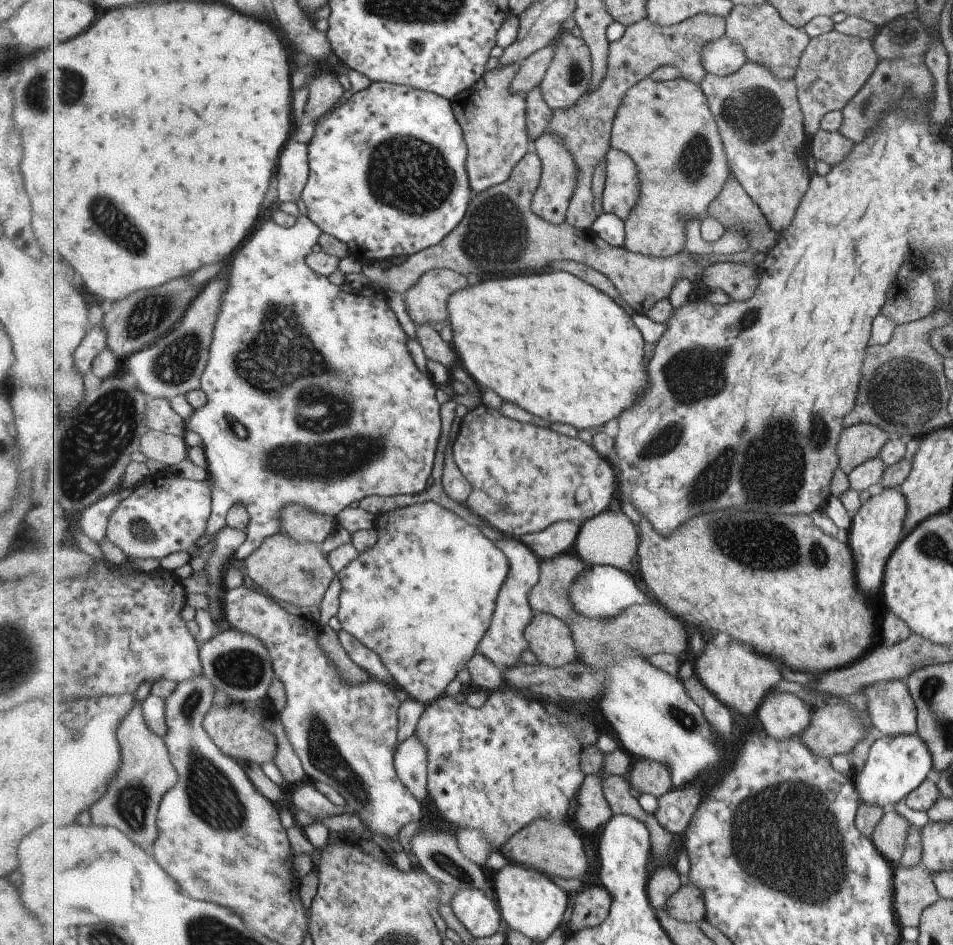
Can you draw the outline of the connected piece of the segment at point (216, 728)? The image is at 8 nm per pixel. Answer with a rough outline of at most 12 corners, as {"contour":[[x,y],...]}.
{"contour":[[268,700],[212,704],[203,726],[243,767],[275,762]]}

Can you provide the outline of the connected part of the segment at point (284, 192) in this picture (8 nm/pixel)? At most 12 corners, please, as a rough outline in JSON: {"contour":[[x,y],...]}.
{"contour":[[291,140],[279,160],[276,208],[297,202],[309,182],[306,144]]}

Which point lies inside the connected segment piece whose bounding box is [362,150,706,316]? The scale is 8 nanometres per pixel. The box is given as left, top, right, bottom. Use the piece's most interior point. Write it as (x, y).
(501, 236)

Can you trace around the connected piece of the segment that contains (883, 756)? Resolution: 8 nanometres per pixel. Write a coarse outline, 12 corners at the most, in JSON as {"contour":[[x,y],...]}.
{"contour":[[917,733],[879,735],[855,790],[888,810],[917,788],[931,758]]}

